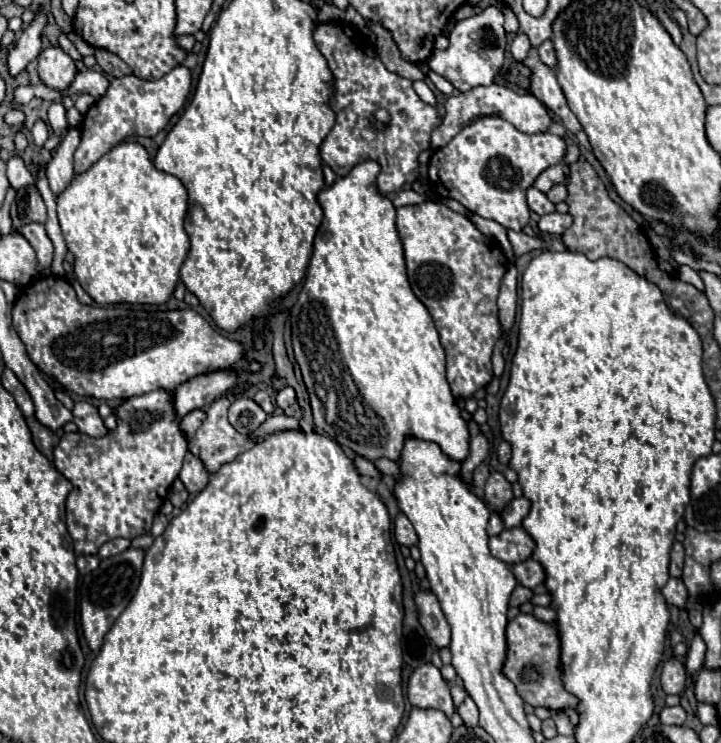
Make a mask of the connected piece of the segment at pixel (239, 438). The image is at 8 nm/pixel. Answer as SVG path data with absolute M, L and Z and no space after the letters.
M217 398L199 430L189 440L189 450L199 456L209 474L215 474L223 464L233 462L237 454L249 450L253 440L239 434L228 420L231 403L227 398Z

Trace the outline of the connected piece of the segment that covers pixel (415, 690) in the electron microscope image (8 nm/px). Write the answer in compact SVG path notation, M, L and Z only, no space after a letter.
M423 664L413 672L407 686L407 698L411 706L423 708L423 710L429 710L429 708L441 710L445 712L447 718L455 714L455 704L451 700L449 686L433 664Z

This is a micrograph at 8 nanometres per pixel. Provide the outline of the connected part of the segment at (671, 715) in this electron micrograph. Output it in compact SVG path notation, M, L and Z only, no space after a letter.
M681 706L663 708L659 716L661 716L661 724L677 724L677 726L685 724L685 718L687 718L687 714L685 714L685 710Z

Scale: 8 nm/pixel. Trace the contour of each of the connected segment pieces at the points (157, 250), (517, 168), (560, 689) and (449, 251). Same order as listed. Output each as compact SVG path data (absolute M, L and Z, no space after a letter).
M123 142L95 162L87 172L71 180L57 198L57 216L69 252L75 256L75 276L83 290L101 306L105 304L165 304L179 282L181 264L189 252L183 230L187 214L187 192L179 178L157 170L145 148Z
M483 116L477 118L473 124L465 126L445 148L435 150L429 160L429 186L439 198L453 198L461 202L469 212L475 212L483 218L491 218L499 222L507 230L521 232L523 226L529 222L529 208L525 202L527 188L533 186L535 178L547 170L563 162L567 144L561 136L555 134L523 134L511 122L499 116Z
M533 614L515 616L507 624L507 662L503 672L517 686L523 700L533 708L543 706L547 710L577 710L577 698L573 698L561 682L561 638L557 638L553 624L543 622Z
M433 200L399 208L397 232L403 242L411 288L415 296L425 304L429 314L433 316L433 322L441 336L441 344L447 352L447 380L449 380L451 392L453 396L471 398L475 390L485 388L493 378L491 354L497 340L501 338L497 296L499 296L503 274L507 270L507 256L499 250L497 242L481 234L465 214L457 214L445 204L439 204Z

